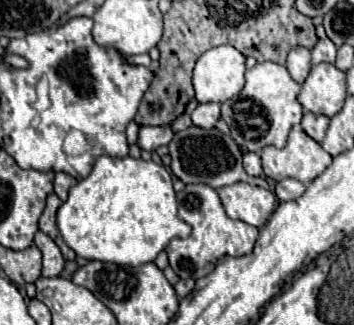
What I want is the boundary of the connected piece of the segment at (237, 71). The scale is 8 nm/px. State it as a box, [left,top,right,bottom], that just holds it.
[194,45,246,103]

